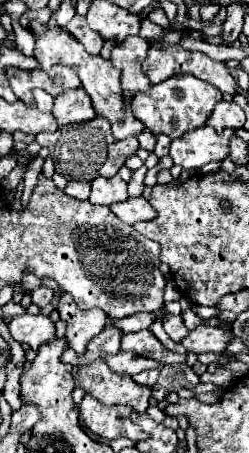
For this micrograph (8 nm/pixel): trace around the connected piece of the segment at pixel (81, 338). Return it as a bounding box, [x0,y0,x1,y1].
[57,294,109,354]

